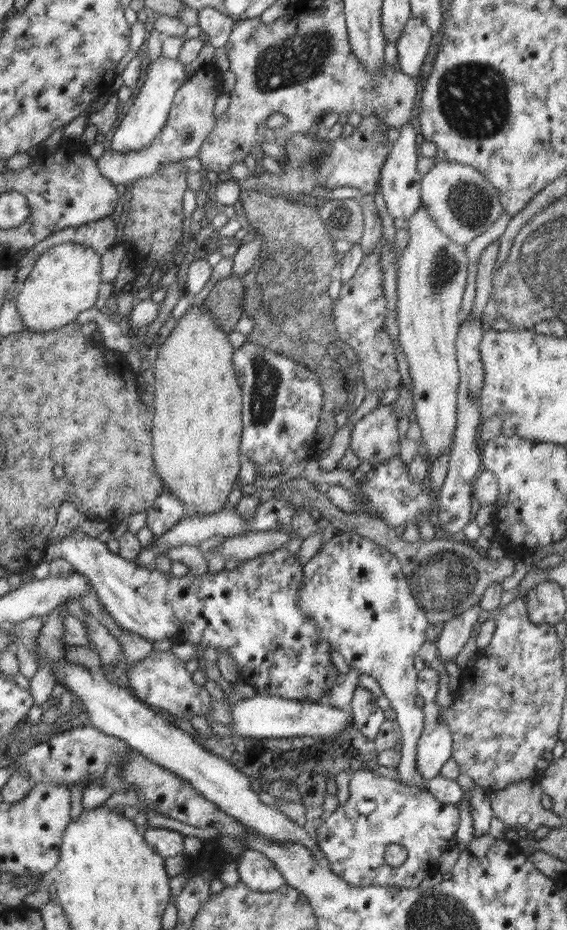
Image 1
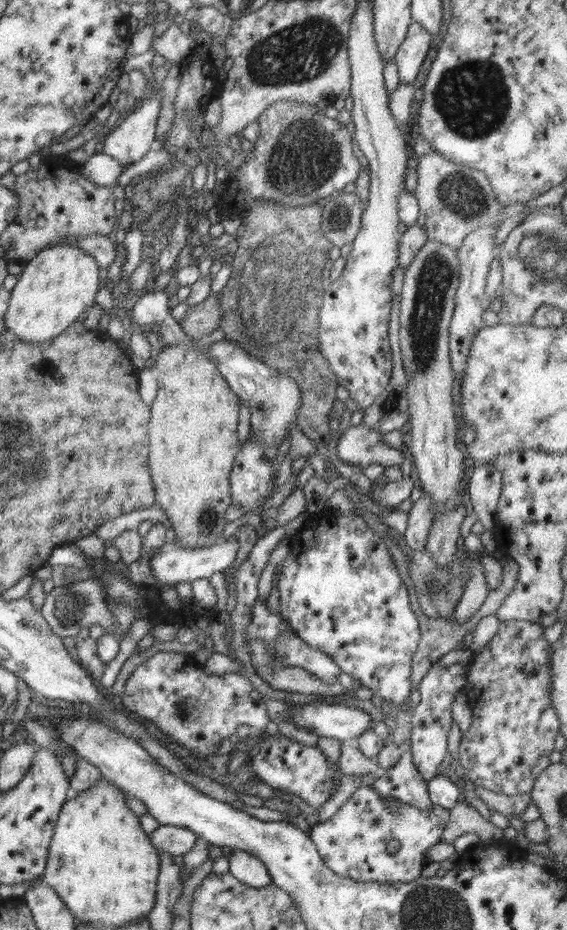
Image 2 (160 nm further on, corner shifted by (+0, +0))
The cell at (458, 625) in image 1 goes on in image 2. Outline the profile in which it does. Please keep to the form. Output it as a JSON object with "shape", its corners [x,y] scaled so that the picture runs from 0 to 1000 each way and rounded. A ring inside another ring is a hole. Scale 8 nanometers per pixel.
{"shape":[[[836,598],[836,602],[831,604],[831,618],[799,658],[801,669],[815,671],[836,662],[836,659],[854,649],[861,637],[862,630],[855,623],[852,609],[845,603],[845,598]]]}

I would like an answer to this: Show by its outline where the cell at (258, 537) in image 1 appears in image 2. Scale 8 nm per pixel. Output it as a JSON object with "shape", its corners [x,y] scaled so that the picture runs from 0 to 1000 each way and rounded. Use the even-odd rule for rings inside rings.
{"shape":[[[295,580],[280,588],[282,592],[263,602],[268,617],[277,626],[307,629],[312,626],[339,626],[347,622],[370,622],[379,615],[395,615],[411,606],[422,583],[414,581],[393,580],[374,587],[358,587],[356,589],[325,589]]]}

